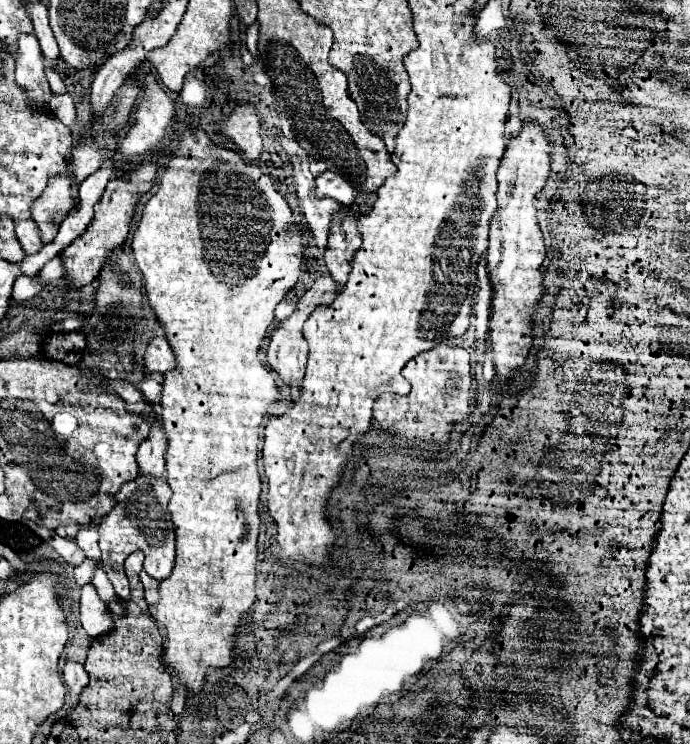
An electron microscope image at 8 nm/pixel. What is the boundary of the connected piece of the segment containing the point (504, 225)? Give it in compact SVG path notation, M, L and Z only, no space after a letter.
M527 119L521 127L521 131L509 141L501 163L497 171L499 189L497 189L497 203L499 209L495 211L491 223L489 223L489 251L487 251L487 269L489 269L489 283L493 291L491 301L491 315L489 315L489 331L491 331L491 345L493 345L493 365L495 375L499 379L513 379L513 373L525 367L525 359L533 347L533 315L539 307L539 301L545 293L545 279L541 273L541 263L547 255L543 235L537 223L535 205L533 201L545 187L545 181L551 173L551 139L547 137L545 129L533 121Z

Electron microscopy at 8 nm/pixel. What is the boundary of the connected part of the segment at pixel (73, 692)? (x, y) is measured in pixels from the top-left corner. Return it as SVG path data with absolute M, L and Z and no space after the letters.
M69 661L69 663L65 663L65 669L63 669L63 681L69 687L71 705L75 707L79 703L79 695L81 695L83 687L89 683L89 675L83 665Z

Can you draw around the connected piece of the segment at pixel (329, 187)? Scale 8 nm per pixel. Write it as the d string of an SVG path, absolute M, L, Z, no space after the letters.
M325 171L321 173L317 179L317 195L319 197L333 197L337 199L339 203L343 205L351 205L355 195L357 195L357 189L353 187L353 183L349 179L345 179L343 175L337 175L337 173L331 173L331 171Z

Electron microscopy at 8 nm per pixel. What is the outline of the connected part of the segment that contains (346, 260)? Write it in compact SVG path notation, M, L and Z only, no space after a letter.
M353 211L339 213L331 223L329 247L325 251L325 263L329 275L335 277L337 291L341 291L347 283L347 275L351 273L351 255L359 251L361 237L357 231L357 215Z

